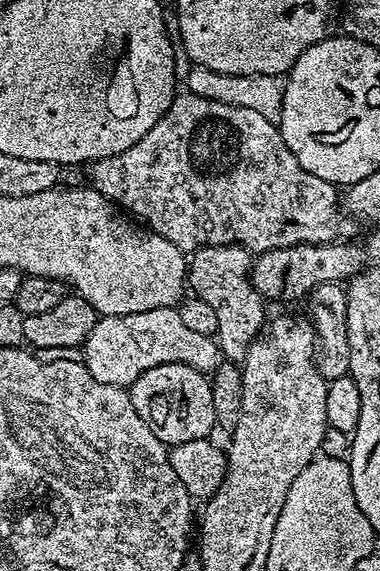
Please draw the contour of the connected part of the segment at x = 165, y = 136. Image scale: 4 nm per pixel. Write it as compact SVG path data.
M187 93L177 94L170 109L130 149L91 164L90 186L104 194L154 234L173 242L182 252L236 243L250 253L293 247L299 243L334 243L357 238L361 224L342 210L337 184L322 181L298 165L275 122L254 109L226 105Z

